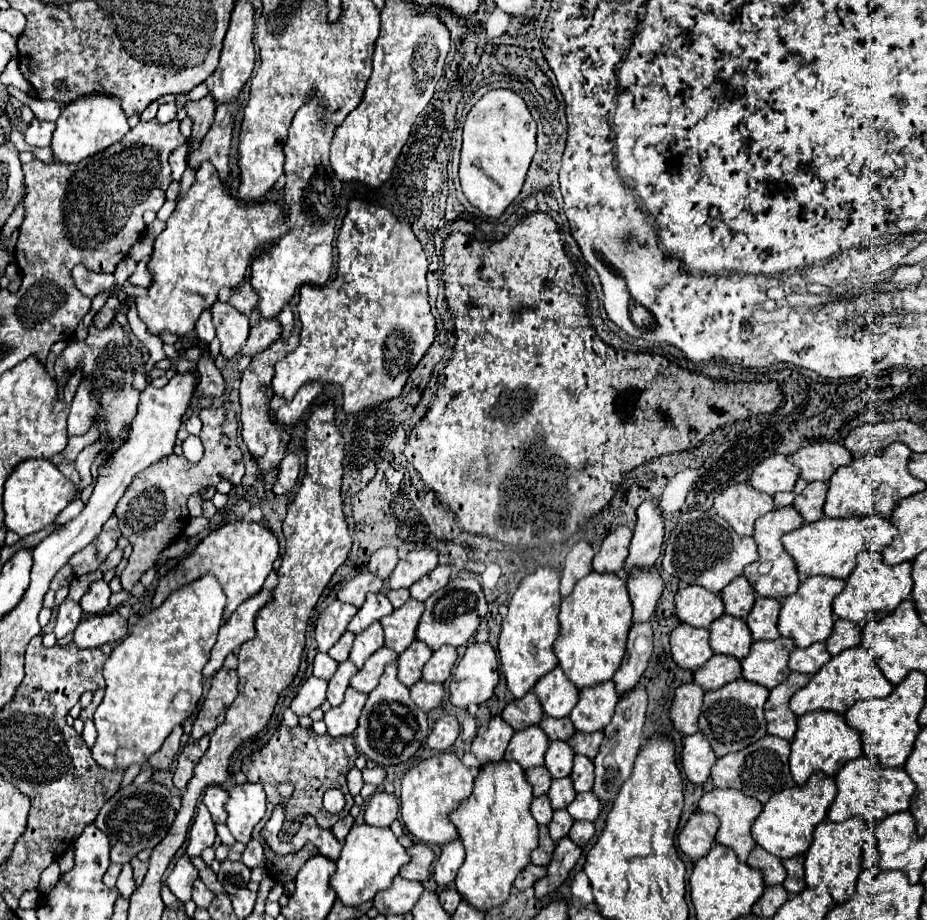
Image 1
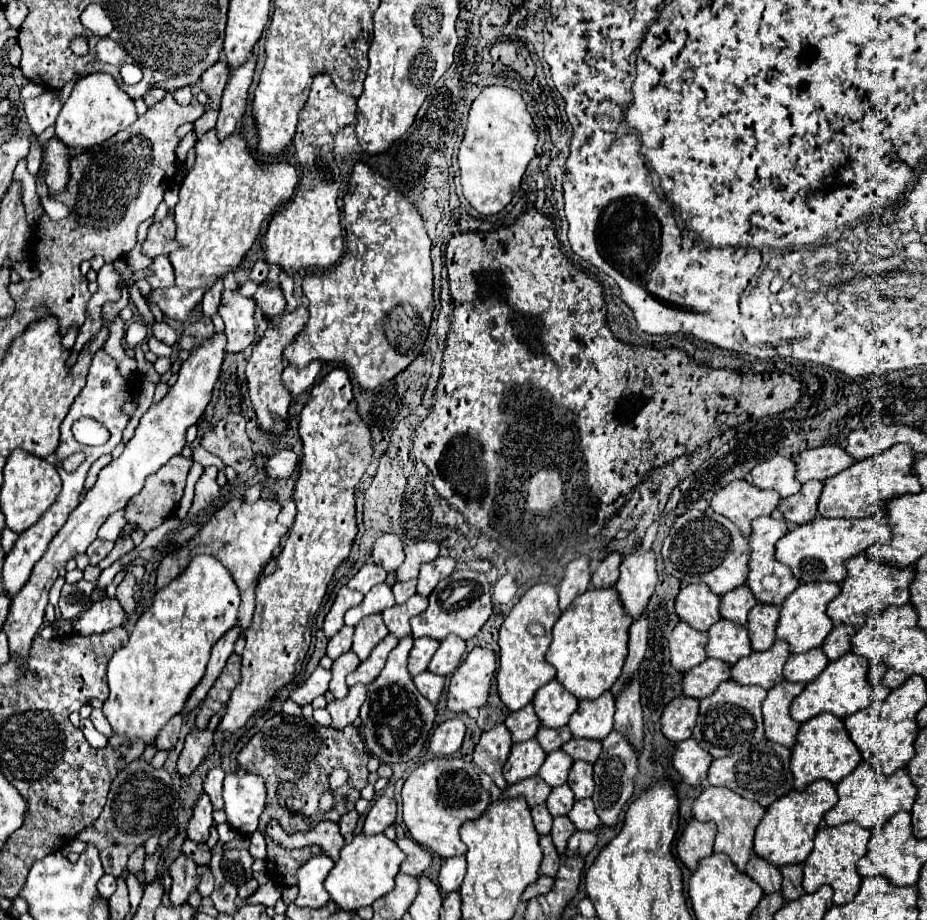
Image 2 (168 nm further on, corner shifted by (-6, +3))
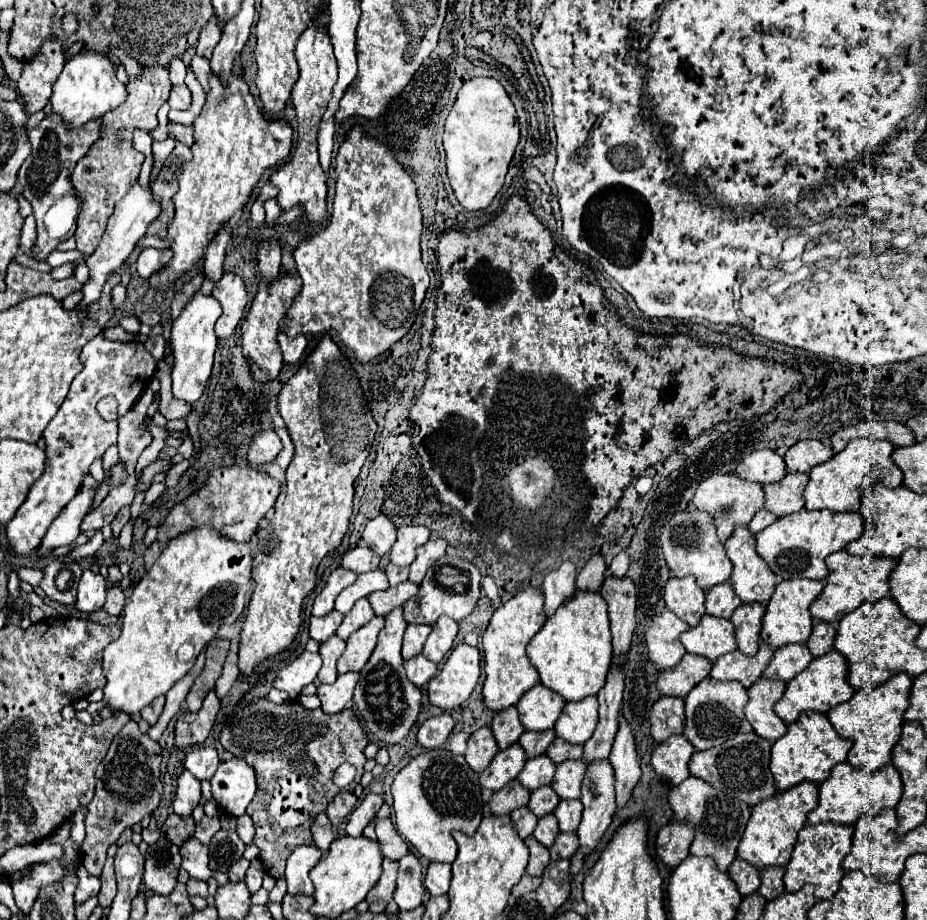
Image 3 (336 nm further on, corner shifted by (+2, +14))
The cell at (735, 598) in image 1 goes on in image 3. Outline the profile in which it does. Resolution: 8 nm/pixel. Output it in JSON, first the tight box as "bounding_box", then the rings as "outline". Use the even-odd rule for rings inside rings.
{"bounding_box":[705,584,741,618],"outline":[[[717,584],[711,590],[707,590],[707,600],[705,600],[705,614],[717,616],[717,618],[731,618],[731,614],[737,610],[741,604],[741,598],[733,592],[731,584]]]}

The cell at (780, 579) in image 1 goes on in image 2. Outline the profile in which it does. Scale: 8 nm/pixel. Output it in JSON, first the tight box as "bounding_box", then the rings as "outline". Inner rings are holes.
{"bounding_box":[747,517,799,605],"outline":[[[757,517],[757,521],[753,521],[753,533],[751,533],[751,561],[749,561],[749,577],[747,577],[747,585],[751,587],[755,599],[759,603],[769,603],[769,605],[781,605],[785,601],[785,597],[789,593],[793,593],[799,583],[795,581],[793,573],[789,573],[789,569],[785,565],[781,565],[775,557],[775,543],[777,539],[781,539],[785,533],[791,531],[791,525],[789,521],[777,521],[773,517]],[[773,579],[775,579],[775,585],[773,585]],[[771,583],[771,585],[769,585]]]}

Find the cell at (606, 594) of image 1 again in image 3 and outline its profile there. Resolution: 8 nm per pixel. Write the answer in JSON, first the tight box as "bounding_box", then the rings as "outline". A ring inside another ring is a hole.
{"bounding_box":[527,592,613,702],"outline":[[[575,592],[545,626],[527,644],[527,658],[539,672],[539,682],[557,692],[565,702],[579,702],[587,696],[595,696],[605,684],[613,646],[609,634],[607,606],[599,592]]]}

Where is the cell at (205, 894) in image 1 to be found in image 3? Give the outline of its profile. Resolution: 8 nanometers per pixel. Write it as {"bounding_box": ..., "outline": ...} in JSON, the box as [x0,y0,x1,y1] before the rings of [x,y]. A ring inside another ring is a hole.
{"bounding_box":[181,836,213,880],"outline":[[[195,836],[187,838],[181,846],[181,856],[183,856],[183,868],[189,872],[191,878],[197,880],[207,880],[213,876],[209,870],[209,856],[207,856],[207,846],[201,844]]]}

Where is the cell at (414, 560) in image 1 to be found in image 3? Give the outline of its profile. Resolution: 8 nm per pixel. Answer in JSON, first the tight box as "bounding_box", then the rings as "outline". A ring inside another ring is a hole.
{"bounding_box":[389,526,429,566],"outline":[[[401,526],[397,532],[397,542],[393,544],[389,558],[397,566],[409,566],[415,558],[415,550],[429,540],[427,526]]]}

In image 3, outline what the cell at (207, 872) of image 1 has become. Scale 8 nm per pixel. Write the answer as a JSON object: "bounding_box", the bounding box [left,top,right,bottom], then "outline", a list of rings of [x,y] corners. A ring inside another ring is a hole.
{"bounding_box":[161,814,195,846],"outline":[[[169,814],[163,828],[161,828],[163,836],[169,838],[169,842],[181,846],[189,836],[193,836],[195,832],[195,820],[191,816],[177,816],[177,814]]]}

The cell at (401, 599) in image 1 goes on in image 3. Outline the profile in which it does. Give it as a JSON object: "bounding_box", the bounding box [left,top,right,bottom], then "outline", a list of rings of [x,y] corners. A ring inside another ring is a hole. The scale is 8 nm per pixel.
{"bounding_box":[387,564,409,586],"outline":[[[387,564],[387,578],[389,578],[389,584],[391,586],[397,586],[397,584],[401,584],[401,582],[405,582],[407,580],[407,576],[409,576],[409,568],[401,568],[401,566],[395,566],[395,564]]]}

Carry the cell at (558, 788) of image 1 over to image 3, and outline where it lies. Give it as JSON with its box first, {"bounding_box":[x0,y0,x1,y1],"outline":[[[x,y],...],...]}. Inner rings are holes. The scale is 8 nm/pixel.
{"bounding_box":[529,786,559,818],"outline":[[[541,786],[541,788],[537,788],[535,792],[531,792],[531,800],[529,800],[529,810],[537,816],[537,818],[541,818],[541,816],[545,816],[545,814],[551,814],[555,808],[557,808],[557,804],[559,804],[559,798],[557,798],[557,794],[553,792],[553,788],[551,786]]]}

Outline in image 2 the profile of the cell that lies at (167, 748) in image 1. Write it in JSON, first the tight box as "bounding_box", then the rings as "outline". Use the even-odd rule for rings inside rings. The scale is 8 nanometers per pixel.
{"bounding_box":[155,715,183,751],"outline":[[[175,715],[175,717],[161,729],[161,733],[159,733],[157,739],[155,739],[157,751],[169,751],[169,749],[177,743],[179,731],[181,731],[181,723],[183,723],[183,715]]]}

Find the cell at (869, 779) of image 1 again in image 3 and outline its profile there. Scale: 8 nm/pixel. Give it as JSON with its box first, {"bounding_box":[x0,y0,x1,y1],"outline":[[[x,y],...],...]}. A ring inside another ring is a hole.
{"bounding_box":[807,762,903,826],"outline":[[[847,762],[837,764],[829,778],[819,784],[819,806],[807,814],[807,824],[839,822],[855,826],[863,814],[879,814],[885,808],[895,808],[903,794],[903,782],[893,764],[883,766],[877,772],[865,772],[849,766]]]}

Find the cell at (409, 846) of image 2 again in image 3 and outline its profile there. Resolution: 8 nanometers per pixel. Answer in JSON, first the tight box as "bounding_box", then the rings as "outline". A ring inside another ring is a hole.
{"bounding_box":[375,818,409,862],"outline":[[[375,818],[375,832],[377,832],[377,842],[381,846],[381,854],[385,858],[397,862],[397,858],[409,852],[407,842],[401,838],[401,834],[397,834],[389,818]]]}

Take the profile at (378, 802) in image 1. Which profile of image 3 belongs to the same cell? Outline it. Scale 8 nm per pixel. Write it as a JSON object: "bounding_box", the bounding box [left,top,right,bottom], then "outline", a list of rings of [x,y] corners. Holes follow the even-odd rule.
{"bounding_box":[347,792,383,838],"outline":[[[369,792],[369,794],[359,802],[359,806],[351,812],[351,816],[349,816],[349,820],[347,820],[347,834],[353,836],[353,838],[361,836],[361,834],[363,834],[363,828],[375,818],[375,814],[379,812],[381,804],[383,804],[383,796]]]}

